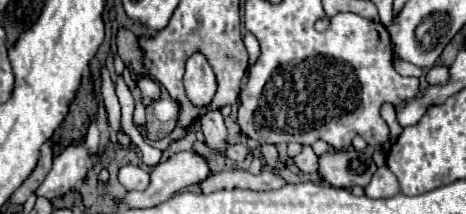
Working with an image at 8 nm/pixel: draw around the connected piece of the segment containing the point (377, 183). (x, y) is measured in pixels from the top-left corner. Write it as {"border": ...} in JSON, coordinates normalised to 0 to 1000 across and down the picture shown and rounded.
{"border":[[[818,776],[809,785],[809,804],[800,813],[792,869],[783,879],[783,907],[792,925],[839,925],[856,897],[856,850],[852,850],[852,822],[830,785],[830,776]]]}

